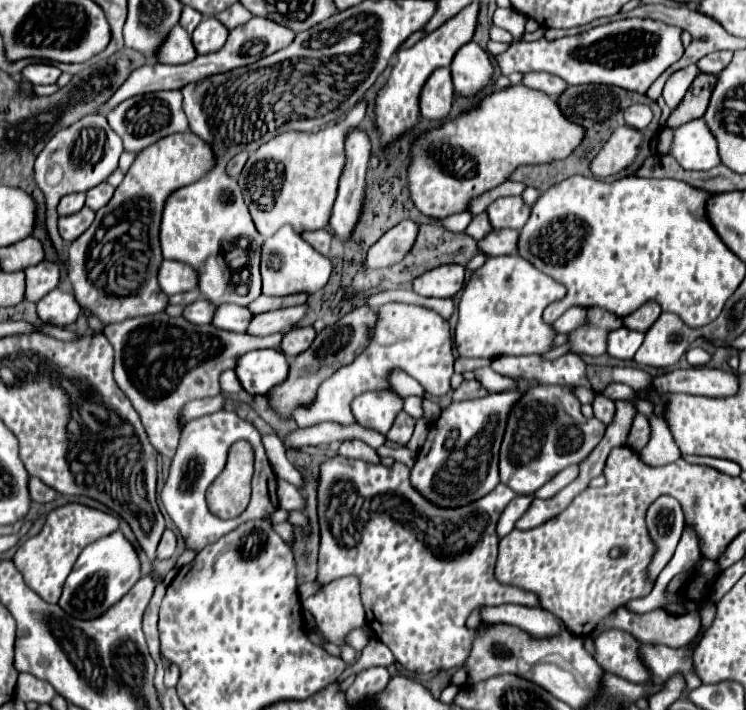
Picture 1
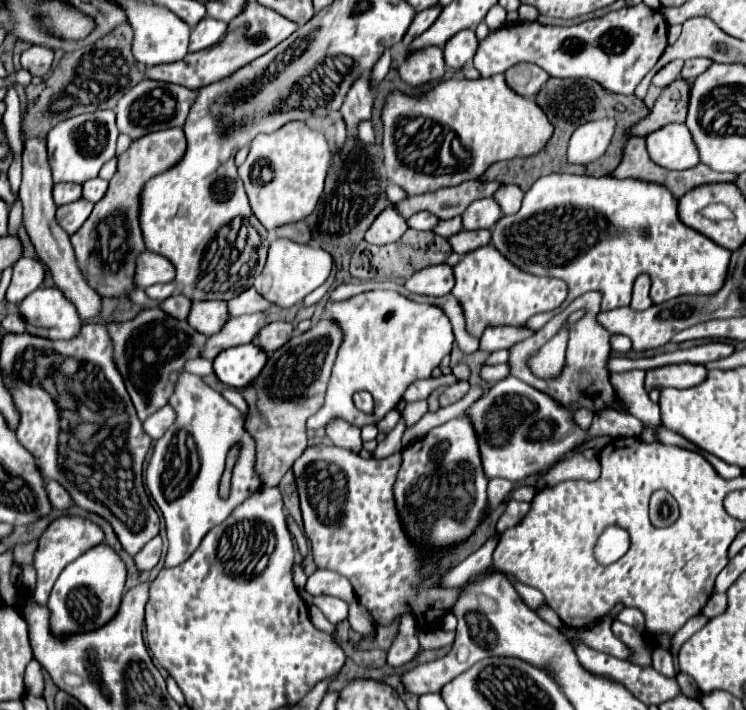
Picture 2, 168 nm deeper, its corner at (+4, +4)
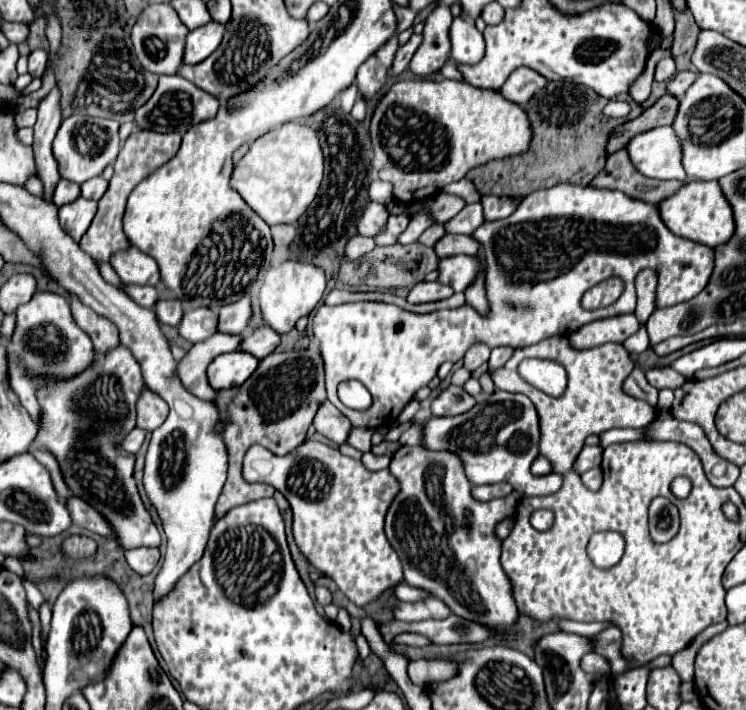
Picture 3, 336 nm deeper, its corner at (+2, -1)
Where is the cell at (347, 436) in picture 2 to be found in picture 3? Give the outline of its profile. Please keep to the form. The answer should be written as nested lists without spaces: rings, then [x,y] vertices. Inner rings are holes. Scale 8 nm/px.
[[[326,400],[316,418],[314,418],[314,428],[326,436],[328,440],[332,440],[334,444],[342,446],[348,442],[348,436],[352,432],[352,426],[350,426],[350,420],[336,408],[336,406],[330,406],[330,402]]]

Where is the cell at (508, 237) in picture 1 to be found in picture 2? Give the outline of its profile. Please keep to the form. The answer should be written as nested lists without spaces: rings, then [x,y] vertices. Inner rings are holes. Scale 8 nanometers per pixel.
[[[480,229],[480,231],[462,231],[462,233],[456,233],[448,239],[450,247],[454,253],[458,255],[464,255],[464,253],[470,253],[478,247],[484,247],[484,245],[490,245],[490,231],[488,229]]]

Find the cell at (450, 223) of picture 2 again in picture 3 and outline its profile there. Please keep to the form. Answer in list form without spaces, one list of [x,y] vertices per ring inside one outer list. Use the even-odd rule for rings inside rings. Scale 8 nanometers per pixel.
[[[434,224],[434,226],[430,226],[430,228],[418,238],[418,242],[424,244],[424,246],[434,246],[444,234],[446,234],[444,226],[442,226],[442,224]]]

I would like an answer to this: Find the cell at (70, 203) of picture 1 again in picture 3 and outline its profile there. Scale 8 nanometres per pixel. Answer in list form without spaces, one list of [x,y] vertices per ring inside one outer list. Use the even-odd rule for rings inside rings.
[[[60,180],[56,190],[54,190],[54,204],[60,208],[64,204],[74,202],[78,196],[80,196],[80,186],[78,184],[68,182],[68,180]]]

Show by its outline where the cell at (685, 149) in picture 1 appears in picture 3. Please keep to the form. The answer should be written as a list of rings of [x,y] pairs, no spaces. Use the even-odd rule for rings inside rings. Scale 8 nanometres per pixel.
[[[660,126],[634,136],[626,150],[638,172],[644,176],[658,180],[686,180],[682,144],[672,126]]]

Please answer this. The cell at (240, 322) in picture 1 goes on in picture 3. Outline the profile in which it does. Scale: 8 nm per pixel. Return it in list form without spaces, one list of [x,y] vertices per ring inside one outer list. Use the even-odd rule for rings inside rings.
[[[202,306],[202,308],[194,308],[184,314],[178,332],[188,342],[196,344],[216,334],[216,326],[218,326],[218,316],[210,308]]]

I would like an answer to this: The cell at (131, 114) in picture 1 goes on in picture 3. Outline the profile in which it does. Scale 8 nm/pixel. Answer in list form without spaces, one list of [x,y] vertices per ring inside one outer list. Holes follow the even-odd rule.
[[[178,74],[172,76],[160,76],[158,88],[154,90],[150,102],[146,106],[140,106],[134,112],[134,122],[138,130],[154,130],[154,132],[178,132],[184,134],[190,126],[204,122],[212,118],[218,110],[218,100],[200,88],[196,88],[192,82],[180,78]]]

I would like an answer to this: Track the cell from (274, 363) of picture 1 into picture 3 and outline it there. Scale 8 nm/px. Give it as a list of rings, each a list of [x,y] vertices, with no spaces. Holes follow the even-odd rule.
[[[242,350],[220,354],[208,368],[208,382],[214,390],[236,388],[242,386],[242,382],[246,382],[256,368],[258,360]]]

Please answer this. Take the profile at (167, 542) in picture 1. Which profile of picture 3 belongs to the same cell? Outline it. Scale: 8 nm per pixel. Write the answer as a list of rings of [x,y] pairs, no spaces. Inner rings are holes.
[[[138,548],[138,550],[126,550],[126,562],[128,566],[138,572],[138,574],[150,574],[158,560],[160,560],[160,550],[158,548]]]

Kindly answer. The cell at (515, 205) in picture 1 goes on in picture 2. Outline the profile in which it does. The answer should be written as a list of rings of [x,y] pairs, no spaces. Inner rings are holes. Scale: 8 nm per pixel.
[[[492,197],[478,199],[462,213],[462,227],[464,229],[490,229],[500,217],[502,217],[502,211]]]

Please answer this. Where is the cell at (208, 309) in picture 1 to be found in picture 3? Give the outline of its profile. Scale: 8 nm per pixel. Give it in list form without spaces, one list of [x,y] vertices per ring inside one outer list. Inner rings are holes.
[[[178,298],[172,300],[158,300],[156,304],[156,316],[160,322],[170,324],[170,326],[178,326],[178,322],[182,320],[182,302],[178,302]]]

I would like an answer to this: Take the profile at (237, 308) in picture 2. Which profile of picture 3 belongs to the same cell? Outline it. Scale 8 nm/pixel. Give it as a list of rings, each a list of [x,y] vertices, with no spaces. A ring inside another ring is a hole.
[[[246,294],[238,302],[220,308],[218,332],[242,334],[244,328],[248,326],[248,322],[250,322],[250,318],[252,318],[252,304],[250,304],[250,296]]]

